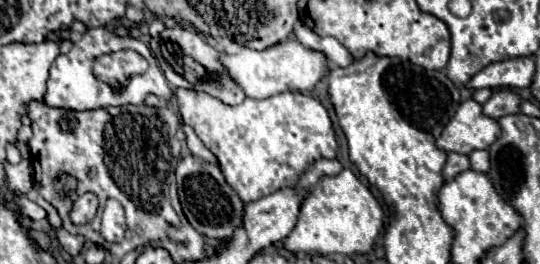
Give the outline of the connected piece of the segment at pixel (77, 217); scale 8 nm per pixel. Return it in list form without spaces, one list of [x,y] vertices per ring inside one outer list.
[[[84,193],[84,195],[78,197],[78,201],[74,203],[70,217],[72,217],[74,223],[88,223],[88,221],[94,217],[96,209],[98,209],[98,199],[96,199],[96,195]]]

